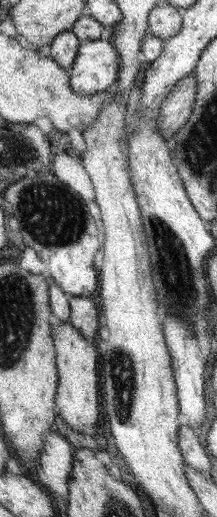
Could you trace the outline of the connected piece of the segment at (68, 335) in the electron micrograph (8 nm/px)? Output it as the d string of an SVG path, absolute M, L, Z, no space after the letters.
M49 279L51 287L51 309L56 313L58 323L52 328L52 336L54 337L54 346L56 347L56 364L59 365L59 392L56 395L56 404L59 408L60 416L75 432L84 435L96 434L96 424L98 424L98 416L100 416L100 382L98 382L98 354L96 348L84 340L84 335L74 328L69 320L70 305L69 300L71 294L66 294L52 279Z

